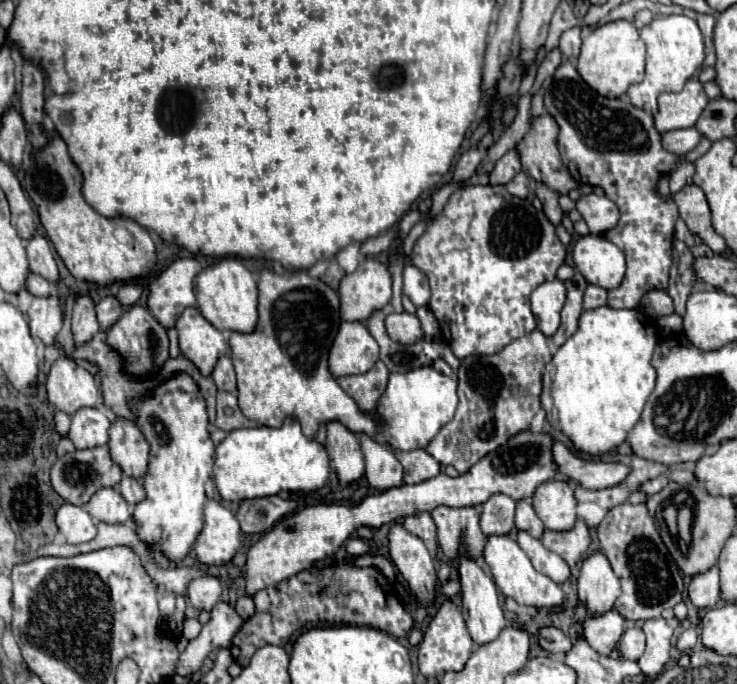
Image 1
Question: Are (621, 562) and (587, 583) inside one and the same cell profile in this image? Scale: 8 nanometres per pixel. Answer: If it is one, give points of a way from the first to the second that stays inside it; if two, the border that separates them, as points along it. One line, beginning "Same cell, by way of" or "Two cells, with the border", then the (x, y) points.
Two cells, with the border (597, 548), (604, 552), (621, 583), (622, 594), (616, 599), (614, 608)

